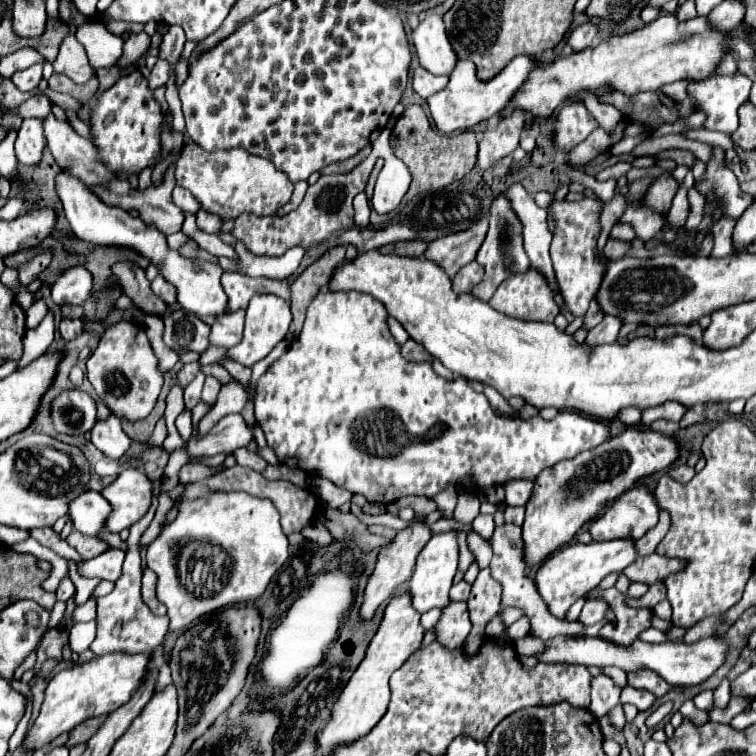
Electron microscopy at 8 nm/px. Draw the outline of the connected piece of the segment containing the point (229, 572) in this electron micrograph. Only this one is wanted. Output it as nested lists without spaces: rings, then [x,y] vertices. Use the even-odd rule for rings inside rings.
[[[214,492],[204,498],[178,504],[178,514],[168,522],[160,536],[148,546],[146,562],[156,572],[158,600],[168,608],[170,630],[184,632],[196,618],[210,610],[218,610],[236,602],[254,600],[264,594],[268,582],[288,558],[288,540],[280,528],[280,516],[274,504],[266,498],[254,498],[246,492]]]

